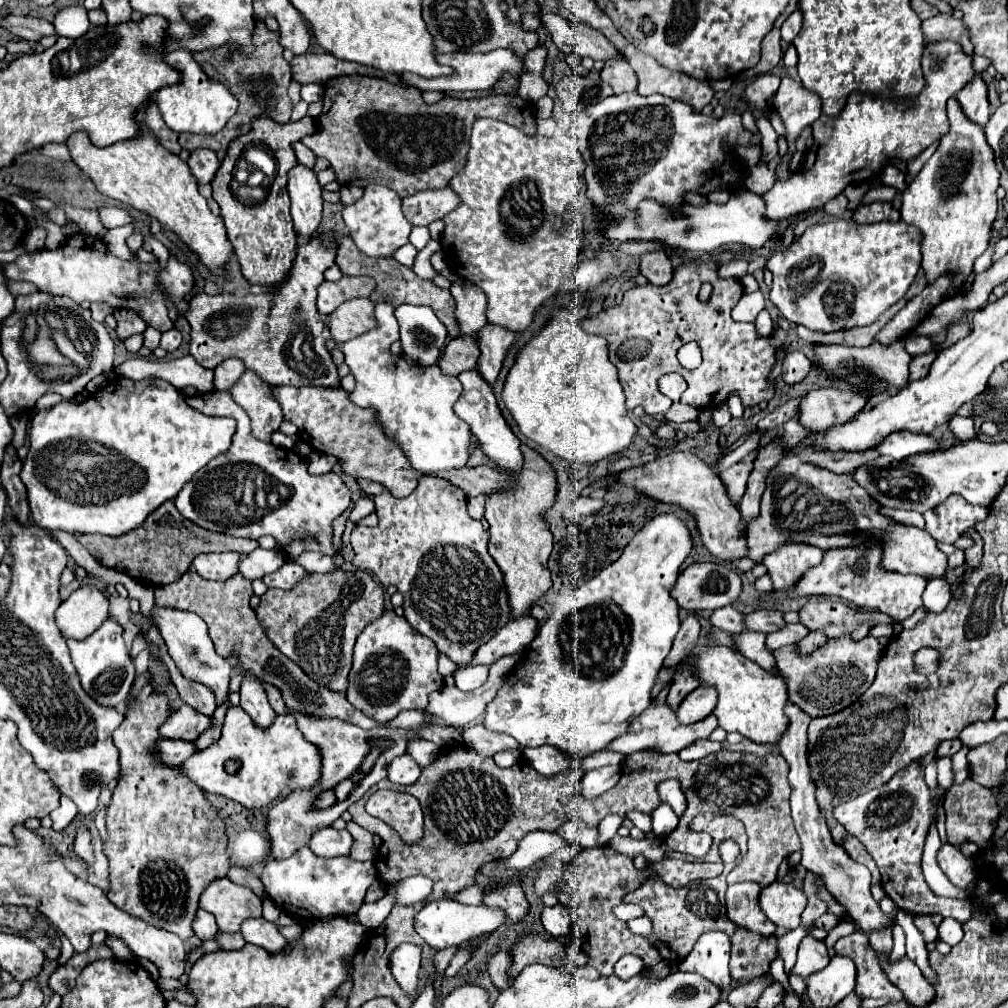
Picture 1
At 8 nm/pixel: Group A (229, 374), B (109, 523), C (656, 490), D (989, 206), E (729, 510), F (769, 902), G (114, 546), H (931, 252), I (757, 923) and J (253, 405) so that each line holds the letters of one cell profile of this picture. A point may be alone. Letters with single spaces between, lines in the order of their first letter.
A
B
C E
D H
F
G
I
J

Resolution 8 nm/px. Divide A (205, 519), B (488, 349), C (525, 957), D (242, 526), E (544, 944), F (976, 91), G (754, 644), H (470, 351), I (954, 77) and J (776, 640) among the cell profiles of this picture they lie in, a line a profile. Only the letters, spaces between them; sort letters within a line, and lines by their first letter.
A D
B
C E
F
G
H
I
J

